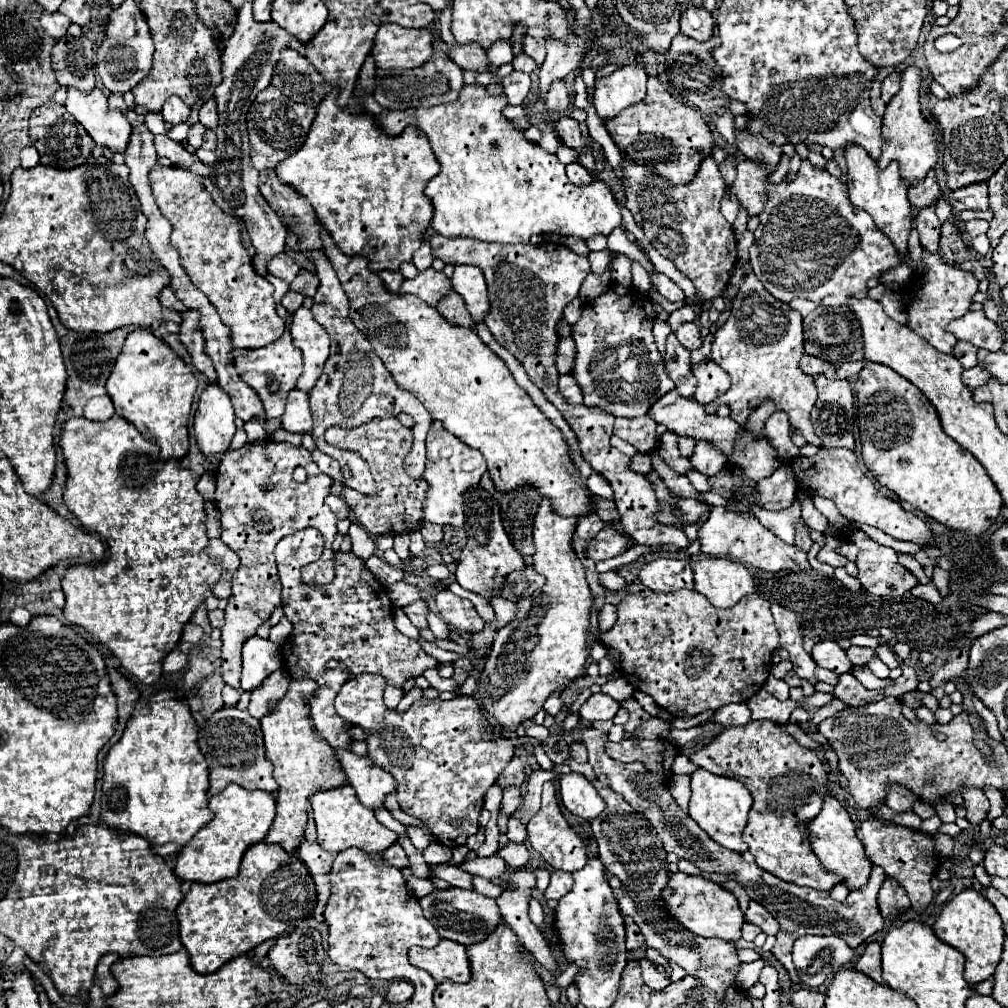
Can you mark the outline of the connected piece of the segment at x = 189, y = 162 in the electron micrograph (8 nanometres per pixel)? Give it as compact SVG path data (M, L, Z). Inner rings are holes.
M243 3L243 7L237 11L237 27L235 27L235 33L229 37L229 41L225 43L225 49L223 49L223 57L221 57L221 73L223 73L223 83L215 89L215 99L217 99L217 111L219 111L219 127L217 131L225 131L225 153L219 155L219 159L213 163L213 165L203 165L197 158L196 154L191 154L189 151L177 143L177 141L171 141L167 135L155 135L155 149L157 149L157 155L161 157L167 157L169 161L173 161L177 167L185 167L185 169L191 169L193 173L199 173L203 179L205 179L205 187L207 191L211 193L213 201L225 211L225 213L231 213L231 215L241 215L241 217L251 217L251 243L255 247L255 257L253 257L253 269L255 273L259 273L261 277L267 277L267 263L277 257L279 253L285 251L285 237L287 237L287 227L279 221L279 215L273 211L273 207L263 199L263 195L259 193L257 189L257 169L253 167L251 163L251 145L249 145L249 133L247 133L247 127L245 127L245 115L251 107L251 103L255 101L257 93L265 87L271 85L271 75L273 75L273 69L281 57L281 51L289 45L289 39L295 39L289 31L281 29L275 21L255 21L253 19L253 7L251 3Z

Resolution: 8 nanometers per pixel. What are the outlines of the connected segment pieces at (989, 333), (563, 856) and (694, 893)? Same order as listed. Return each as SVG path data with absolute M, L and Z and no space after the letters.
M967 311L963 317L953 319L947 325L947 331L955 333L957 339L973 343L977 349L1001 351L1005 345L1001 329L993 321L989 321L983 311Z
M547 781L543 785L543 795L541 795L541 809L531 817L531 821L527 823L527 835L529 835L529 843L533 845L533 849L537 849L543 859L553 867L553 869L563 869L563 871L577 871L587 863L587 853L585 853L585 843L583 839L571 829L571 825L565 821L559 805L557 805L557 797L555 797L555 787L553 781Z
M675 873L671 875L669 883L661 891L661 899L665 903L665 909L669 915L681 923L687 931L699 937L719 937L723 941L739 941L741 939L741 925L743 925L743 913L739 909L739 903L735 895L721 885L701 877L701 875L687 875L687 873Z

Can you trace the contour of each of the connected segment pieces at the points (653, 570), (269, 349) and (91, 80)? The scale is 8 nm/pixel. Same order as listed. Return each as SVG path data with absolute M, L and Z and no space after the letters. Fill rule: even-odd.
M655 559L647 563L639 579L645 587L653 591L677 591L677 589L693 589L693 567L687 559Z
M283 333L273 343L261 347L261 349L253 349L247 355L241 355L241 357L235 359L235 369L237 369L239 377L261 397L267 417L281 417L283 415L287 393L291 391L291 387L295 387L297 377L303 371L301 365L303 365L301 353L291 343L291 335L289 333Z
M85 35L61 37L53 47L51 63L57 73L59 85L75 85L85 93L95 87L93 43Z

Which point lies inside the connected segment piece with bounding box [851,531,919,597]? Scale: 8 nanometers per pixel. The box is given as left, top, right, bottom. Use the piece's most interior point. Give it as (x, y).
(880, 573)

